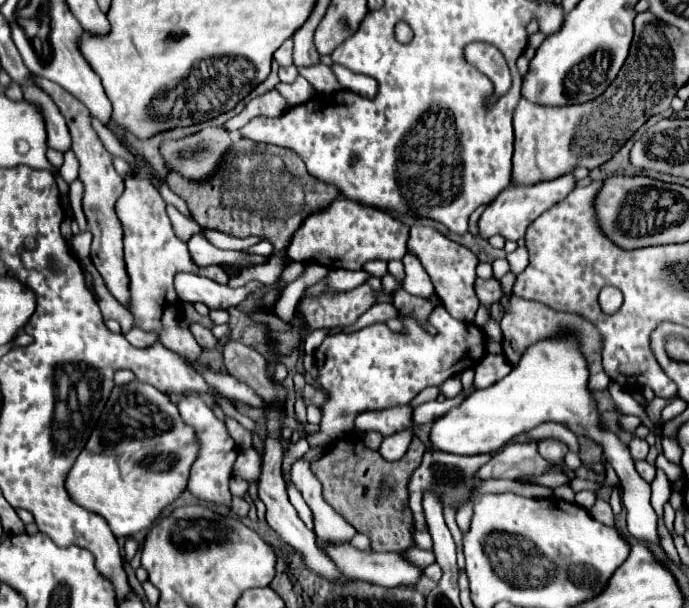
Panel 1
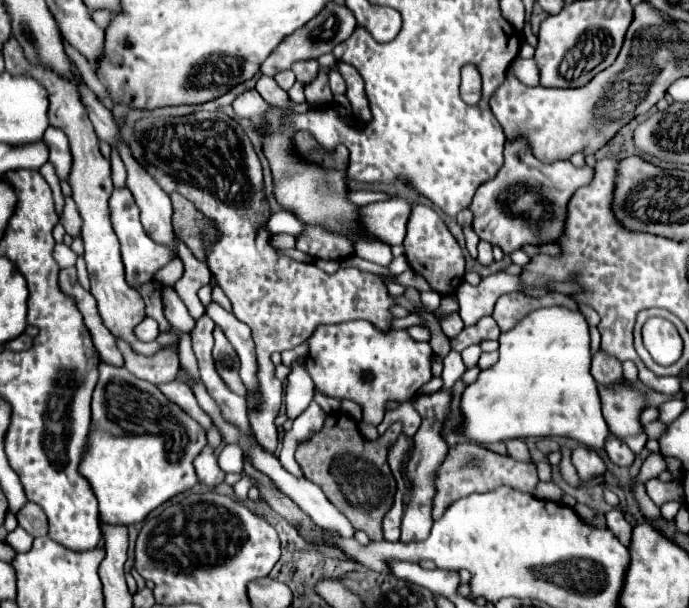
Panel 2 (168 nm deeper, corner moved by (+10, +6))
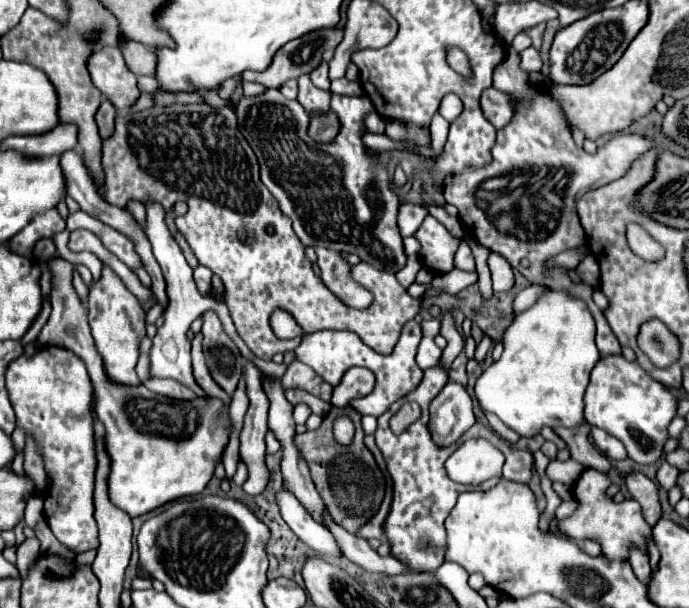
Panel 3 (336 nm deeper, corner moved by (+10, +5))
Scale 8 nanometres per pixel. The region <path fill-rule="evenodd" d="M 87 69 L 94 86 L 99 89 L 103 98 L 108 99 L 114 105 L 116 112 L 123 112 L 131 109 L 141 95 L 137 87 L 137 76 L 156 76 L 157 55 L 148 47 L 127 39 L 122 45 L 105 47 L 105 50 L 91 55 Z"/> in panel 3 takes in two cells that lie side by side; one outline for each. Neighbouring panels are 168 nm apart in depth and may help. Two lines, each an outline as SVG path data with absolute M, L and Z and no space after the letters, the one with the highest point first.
M127 39L124 44L119 45L119 48L126 65L133 73L137 76L156 76L156 52L153 52L146 46L142 46L140 43L131 41L131 39Z
M119 46L105 47L91 55L87 64L90 77L102 94L115 107L116 112L131 109L141 95L137 75L126 65Z

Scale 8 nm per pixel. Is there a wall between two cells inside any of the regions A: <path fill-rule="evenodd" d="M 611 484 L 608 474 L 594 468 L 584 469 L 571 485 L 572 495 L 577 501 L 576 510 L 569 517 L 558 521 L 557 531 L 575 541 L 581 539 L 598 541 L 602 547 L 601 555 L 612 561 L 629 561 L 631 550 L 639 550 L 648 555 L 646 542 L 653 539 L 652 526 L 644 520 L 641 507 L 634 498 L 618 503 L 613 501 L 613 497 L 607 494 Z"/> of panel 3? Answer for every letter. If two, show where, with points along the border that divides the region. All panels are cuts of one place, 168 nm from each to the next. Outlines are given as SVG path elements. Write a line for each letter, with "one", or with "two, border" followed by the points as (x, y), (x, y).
A: one

